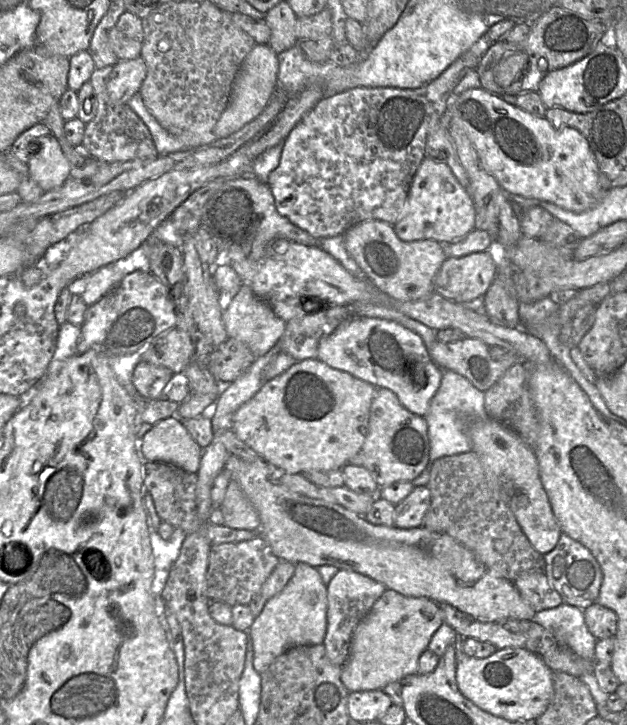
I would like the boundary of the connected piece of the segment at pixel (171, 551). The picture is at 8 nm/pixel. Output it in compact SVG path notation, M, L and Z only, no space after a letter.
M174 528L173 534L170 539L162 539L157 532L152 532L151 535L151 545L152 545L152 552L154 557L154 576L155 580L157 580L157 596L158 596L158 585L163 586L165 583L168 573L176 561L180 554L180 550L182 547L182 543L186 538L186 533L180 528Z

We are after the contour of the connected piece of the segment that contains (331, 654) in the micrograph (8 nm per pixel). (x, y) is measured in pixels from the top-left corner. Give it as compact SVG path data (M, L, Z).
M339 569L327 586L327 631L323 645L329 660L342 667L350 653L353 632L369 613L375 602L385 592L386 587L374 579L348 569Z

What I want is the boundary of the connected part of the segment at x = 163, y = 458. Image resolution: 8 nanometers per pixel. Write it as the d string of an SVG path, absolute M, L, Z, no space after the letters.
M176 417L165 418L152 425L150 430L138 441L140 455L144 461L169 463L186 472L196 473L204 449L192 439L181 420Z

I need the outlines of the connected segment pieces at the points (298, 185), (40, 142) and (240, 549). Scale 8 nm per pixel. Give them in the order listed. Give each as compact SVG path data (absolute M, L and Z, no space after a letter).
M480 37L465 53L458 57L437 79L415 89L393 87L356 87L331 97L321 98L316 105L302 118L302 120L289 132L284 139L284 147L279 165L274 169L268 179L274 197L276 210L294 225L305 230L313 237L321 240L327 237L343 236L352 226L367 220L379 220L394 225L406 207L411 182L422 160L426 157L425 145L428 134L439 125L445 126L445 111L448 109L448 100L453 97L453 89L470 70L475 70L483 55L493 43L487 37Z
M52 135L39 137L34 141L37 142L38 148L31 152L27 161L28 171L33 180L41 187L43 191L50 191L61 186L69 176L69 162L64 155L58 140Z
M261 535L247 541L212 545L206 571L206 593L209 600L222 602L231 607L248 605L279 561Z

